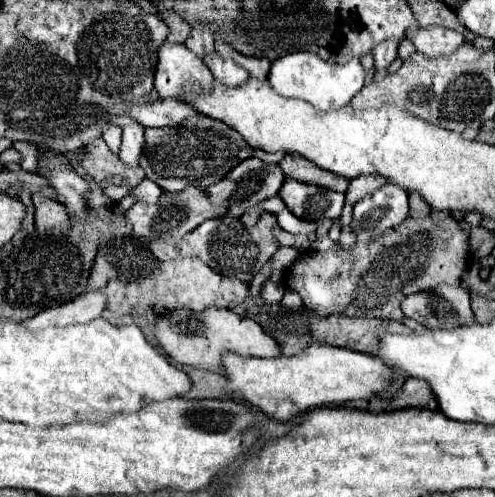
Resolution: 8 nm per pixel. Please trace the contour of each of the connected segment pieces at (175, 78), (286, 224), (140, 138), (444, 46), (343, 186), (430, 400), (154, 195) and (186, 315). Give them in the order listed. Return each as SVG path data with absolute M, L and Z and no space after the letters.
M164 41L158 49L158 65L154 73L154 87L162 99L180 99L184 85L198 85L212 89L214 77L204 61L186 49L184 43Z
M282 209L280 213L276 213L276 219L278 219L278 225L280 225L284 231L292 233L292 235L296 235L296 233L308 235L308 233L316 231L316 223L310 223L310 221L298 219L298 217L294 217L288 209Z
M138 123L122 127L122 145L120 157L128 165L138 165L138 157L144 147L144 127Z
M446 27L412 29L408 33L408 39L414 43L414 47L420 53L430 55L430 57L450 55L464 43L464 37L458 31L452 31L452 29L446 29Z
M294 153L286 155L280 161L280 167L288 179L296 179L302 183L314 183L314 185L320 185L320 187L326 187L332 191L340 191L340 193L346 193L346 189L348 189L348 183L346 183L348 179L338 177L336 173L330 173L326 169L320 169L318 165L314 165L312 161L308 161L302 155L294 155Z
M406 379L406 383L400 389L400 395L392 399L388 411L400 411L400 409L430 409L436 411L438 403L432 395L432 391L428 389L426 381L418 381L418 379Z
M144 179L132 193L134 193L134 195L138 197L138 201L142 201L142 203L154 203L154 201L158 201L158 197L162 195L162 189L160 189L154 181Z
M174 309L160 315L154 325L154 337L164 353L180 365L192 365L196 369L220 371L220 357L224 351L232 351L246 357L278 357L280 349L272 337L268 337L262 327L248 319L240 317L228 309L206 309L194 313L190 309Z

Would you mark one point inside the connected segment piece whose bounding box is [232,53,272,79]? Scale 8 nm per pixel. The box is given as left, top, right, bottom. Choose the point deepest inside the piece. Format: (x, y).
(259, 68)

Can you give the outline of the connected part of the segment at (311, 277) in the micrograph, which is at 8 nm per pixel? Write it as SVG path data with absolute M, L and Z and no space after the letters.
M410 193L410 211L402 225L370 241L356 241L350 247L342 247L340 243L336 243L328 251L308 251L284 273L284 281L288 289L300 293L302 303L318 315L344 313L350 317L380 317L400 321L404 319L400 311L400 301L404 299L404 295L434 289L440 283L448 283L452 287L458 287L462 283L462 275L470 263L468 239L470 235L460 229L450 211L438 211L430 207L420 193Z

